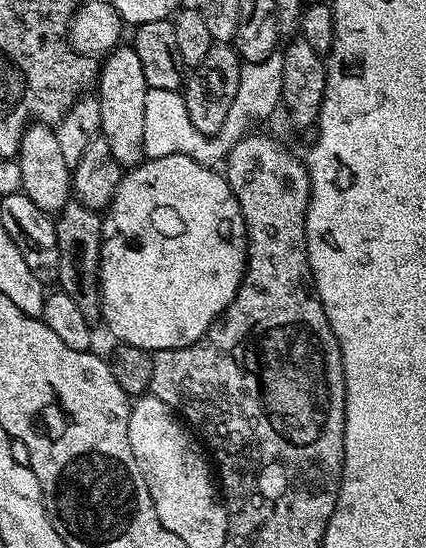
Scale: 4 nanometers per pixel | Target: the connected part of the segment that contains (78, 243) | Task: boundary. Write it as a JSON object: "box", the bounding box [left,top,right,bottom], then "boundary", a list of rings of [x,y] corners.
{"box":[55,200,103,322],"boundary":[[[70,200],[55,218],[57,252],[59,253],[58,285],[81,308],[88,322],[100,321],[103,301],[99,295],[99,257],[103,243],[103,219],[100,211],[91,210],[77,200]]]}

